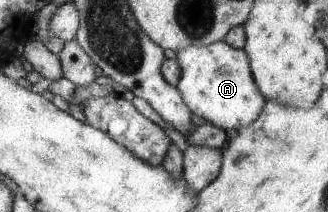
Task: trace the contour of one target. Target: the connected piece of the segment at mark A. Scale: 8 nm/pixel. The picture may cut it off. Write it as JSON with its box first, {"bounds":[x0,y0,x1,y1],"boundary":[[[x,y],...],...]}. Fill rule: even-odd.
{"bounds":[177,40,268,130],"boundary":[[[222,40],[204,47],[190,46],[180,50],[177,60],[182,70],[177,86],[194,115],[225,130],[246,127],[262,115],[268,99],[256,83],[245,49],[233,48]]]}

